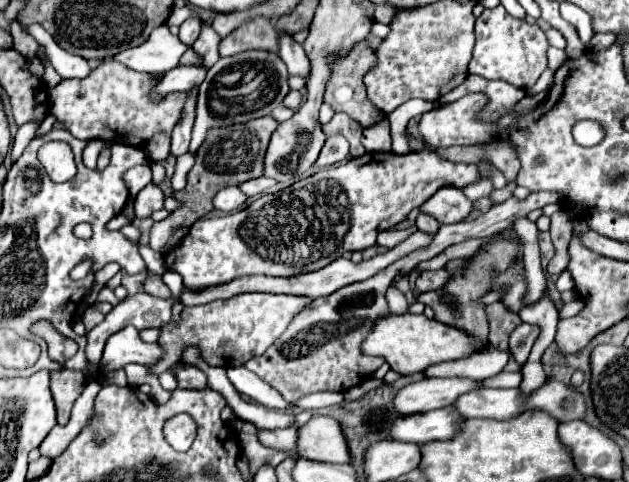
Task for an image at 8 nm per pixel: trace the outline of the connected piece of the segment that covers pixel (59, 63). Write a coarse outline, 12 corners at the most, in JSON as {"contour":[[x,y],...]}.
{"contour":[[41,24],[27,32],[39,42],[45,60],[61,78],[87,78],[85,58],[69,54]]}

